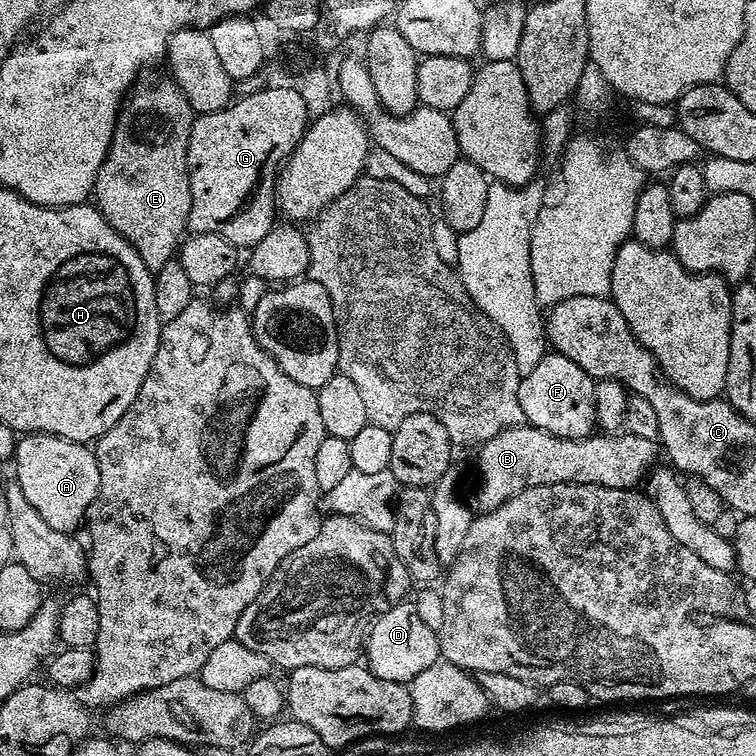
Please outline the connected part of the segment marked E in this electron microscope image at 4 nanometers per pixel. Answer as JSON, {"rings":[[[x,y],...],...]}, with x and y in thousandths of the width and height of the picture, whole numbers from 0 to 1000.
{"rings":[[[194,101],[181,104],[175,112],[172,126],[165,131],[153,156],[146,198],[130,225],[124,270],[132,276],[140,294],[146,294],[146,299],[151,299],[151,304],[156,304],[156,310],[161,310],[161,315],[167,315],[167,320],[172,320],[172,325],[183,331],[183,341],[188,341],[188,347],[193,347],[193,352],[204,362],[234,337],[249,302],[254,258],[246,198],[251,188],[257,149],[231,106]]]}

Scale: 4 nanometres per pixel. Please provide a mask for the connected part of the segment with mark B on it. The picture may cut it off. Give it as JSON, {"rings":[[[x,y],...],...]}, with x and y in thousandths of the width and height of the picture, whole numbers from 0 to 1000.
{"rings":[[[689,563],[685,566],[667,566],[653,579],[634,589],[635,598],[635,647],[630,651],[631,673],[647,677],[664,664],[680,659],[693,646],[722,643],[724,640],[795,640],[808,646],[840,647],[841,640],[853,634],[864,619],[869,618],[869,583],[860,579],[844,579],[827,570],[824,574],[784,574],[774,582],[755,582],[738,579],[716,566]]]}

